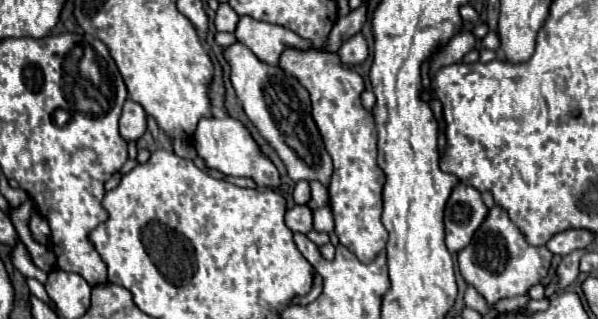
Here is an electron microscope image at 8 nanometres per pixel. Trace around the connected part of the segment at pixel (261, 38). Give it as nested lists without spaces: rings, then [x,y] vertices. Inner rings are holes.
[[[240,17],[236,27],[236,37],[242,45],[246,45],[260,61],[276,65],[280,59],[280,53],[284,49],[310,49],[312,43],[306,39],[300,39],[290,29],[270,25],[264,21],[256,21],[252,17]]]

